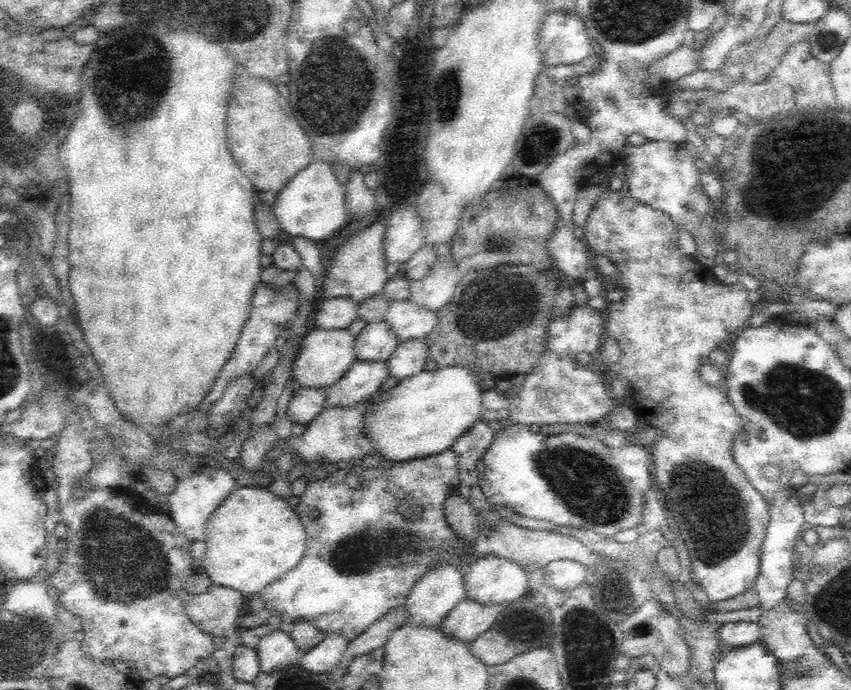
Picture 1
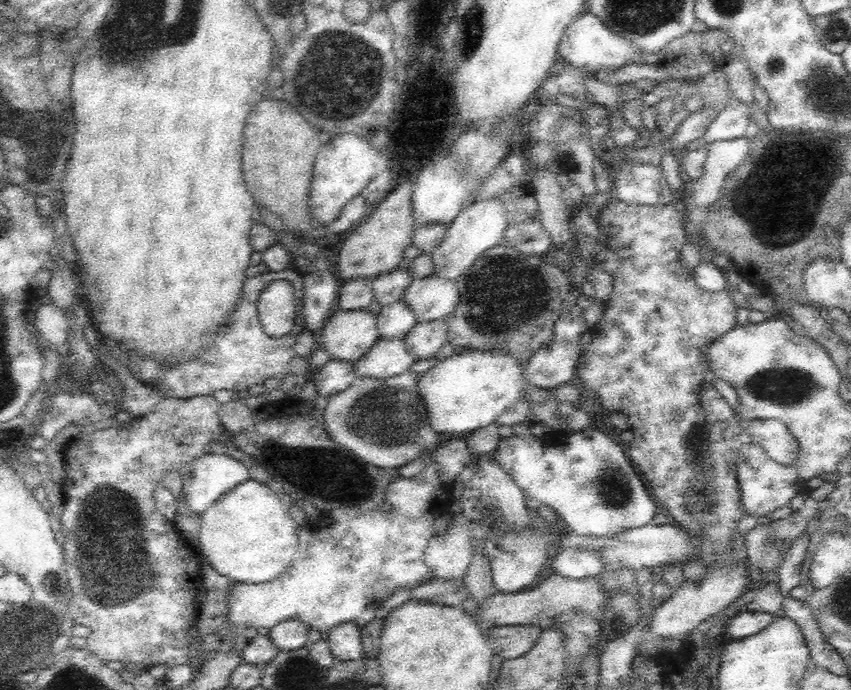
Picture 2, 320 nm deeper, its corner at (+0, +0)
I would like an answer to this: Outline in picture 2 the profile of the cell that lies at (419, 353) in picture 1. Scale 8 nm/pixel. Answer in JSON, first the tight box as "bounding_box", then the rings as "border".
{"bounding_box":[403,320,447,361],"border":[[[443,320],[417,322],[403,338],[406,350],[416,361],[432,358],[444,346],[447,332]]]}

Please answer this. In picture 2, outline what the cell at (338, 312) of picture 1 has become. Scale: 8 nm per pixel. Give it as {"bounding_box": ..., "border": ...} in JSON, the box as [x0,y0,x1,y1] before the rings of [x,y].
{"bounding_box":[337,279,374,311],"border":[[[350,279],[339,285],[337,308],[347,311],[367,309],[374,300],[370,279]]]}

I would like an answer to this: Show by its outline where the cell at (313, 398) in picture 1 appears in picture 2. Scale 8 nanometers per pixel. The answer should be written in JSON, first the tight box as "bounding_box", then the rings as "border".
{"bounding_box":[310,359,358,397],"border":[[[334,359],[328,361],[310,376],[318,394],[324,394],[326,397],[346,390],[358,377],[354,371],[354,363]]]}

